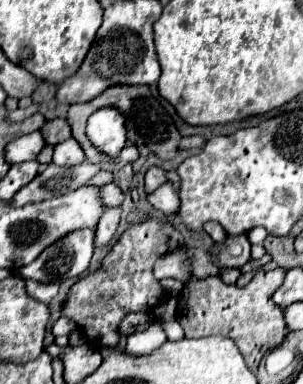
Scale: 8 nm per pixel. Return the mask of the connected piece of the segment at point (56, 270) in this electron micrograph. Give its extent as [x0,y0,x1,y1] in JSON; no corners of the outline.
[19,229,95,283]

